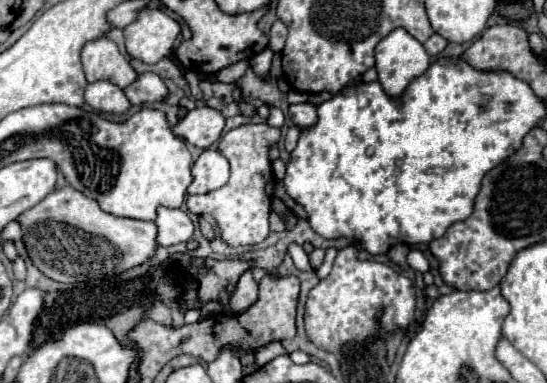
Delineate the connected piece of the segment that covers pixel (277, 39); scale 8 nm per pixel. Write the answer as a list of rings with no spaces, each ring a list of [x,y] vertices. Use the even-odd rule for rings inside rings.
[[[276,20],[276,22],[272,24],[272,30],[270,30],[270,44],[268,44],[268,46],[270,46],[274,52],[280,52],[282,46],[284,46],[284,42],[286,42],[286,34],[288,34],[286,24],[284,24],[282,20]]]

